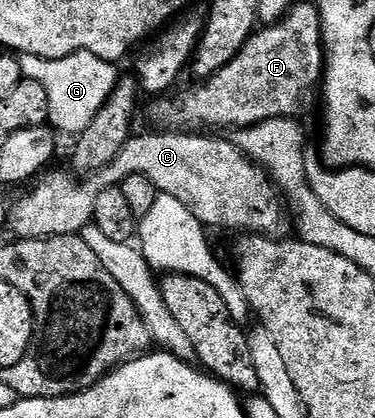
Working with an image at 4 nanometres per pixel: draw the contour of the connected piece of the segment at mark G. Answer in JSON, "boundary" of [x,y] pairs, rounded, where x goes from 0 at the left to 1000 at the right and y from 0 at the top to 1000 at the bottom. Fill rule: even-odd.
{"boundary":[[[197,127],[163,141],[64,134],[59,151],[64,187],[109,199],[131,218],[144,301],[197,323],[219,323],[253,292],[323,191],[299,148],[245,127]]]}

